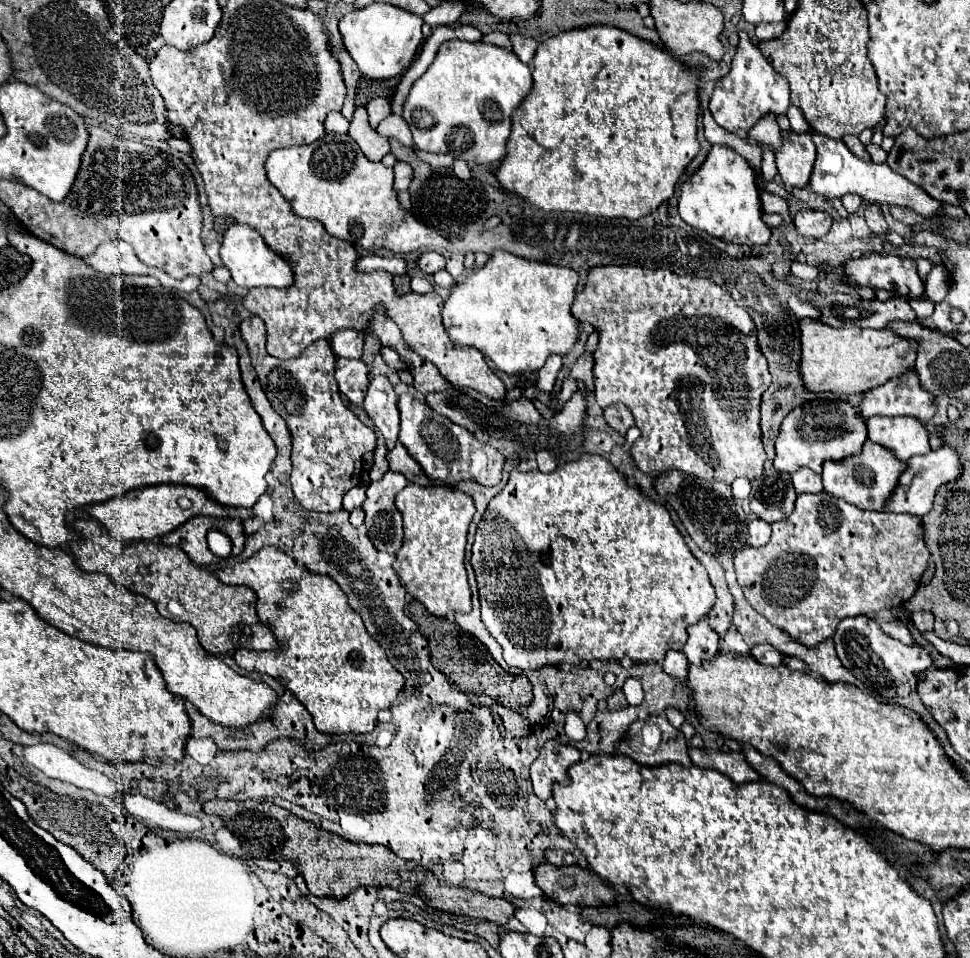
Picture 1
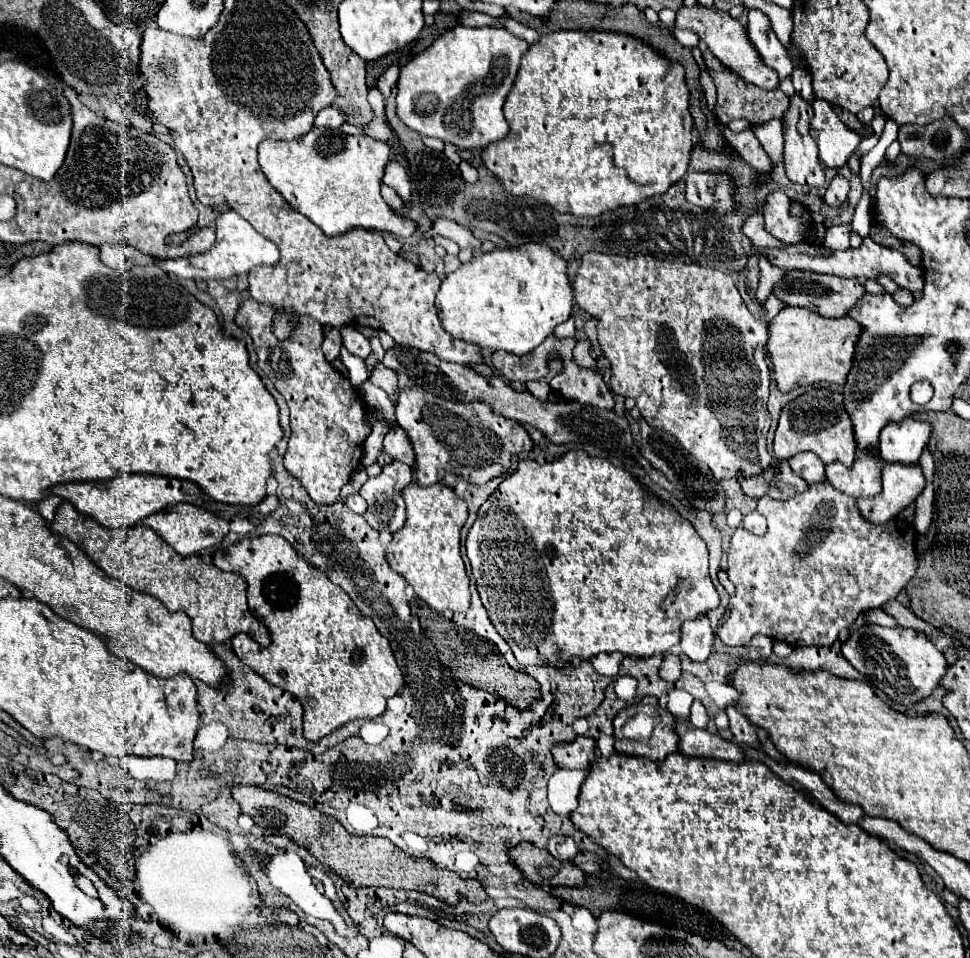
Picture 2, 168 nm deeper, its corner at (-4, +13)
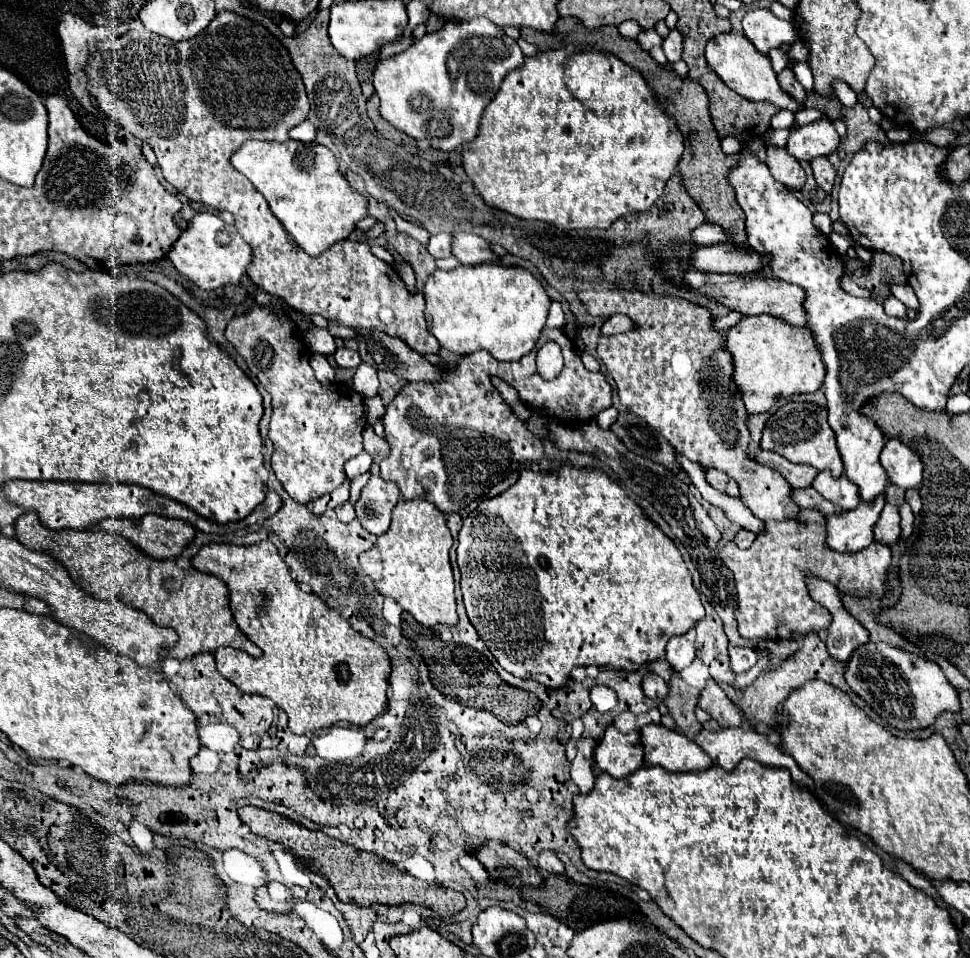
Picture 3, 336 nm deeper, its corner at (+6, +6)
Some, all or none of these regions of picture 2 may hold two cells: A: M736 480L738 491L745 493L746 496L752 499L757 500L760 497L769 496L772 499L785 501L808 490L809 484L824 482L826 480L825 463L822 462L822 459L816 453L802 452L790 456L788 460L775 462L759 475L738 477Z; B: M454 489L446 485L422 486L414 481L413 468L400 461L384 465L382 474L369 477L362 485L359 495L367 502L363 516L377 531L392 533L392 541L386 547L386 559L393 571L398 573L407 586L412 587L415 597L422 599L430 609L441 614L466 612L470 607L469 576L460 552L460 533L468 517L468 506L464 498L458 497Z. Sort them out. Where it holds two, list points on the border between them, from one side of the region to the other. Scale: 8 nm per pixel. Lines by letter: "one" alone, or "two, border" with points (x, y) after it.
A: two, border (787, 460), (790, 469), (808, 484)
B: two, border (413, 481), (402, 491), (404, 522), (392, 534)

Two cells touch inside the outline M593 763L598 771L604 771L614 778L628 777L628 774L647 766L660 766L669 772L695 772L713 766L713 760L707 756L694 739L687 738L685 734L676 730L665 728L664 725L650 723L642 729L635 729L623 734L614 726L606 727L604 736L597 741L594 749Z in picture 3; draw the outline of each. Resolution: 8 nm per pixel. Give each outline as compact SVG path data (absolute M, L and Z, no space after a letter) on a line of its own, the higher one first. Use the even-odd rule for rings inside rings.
M609 724L604 736L597 741L593 763L598 771L607 772L617 779L628 777L628 774L643 768L644 746L640 730L623 734L614 724Z
M661 723L642 727L640 734L647 766L660 766L669 772L695 772L714 764L694 739L665 728Z

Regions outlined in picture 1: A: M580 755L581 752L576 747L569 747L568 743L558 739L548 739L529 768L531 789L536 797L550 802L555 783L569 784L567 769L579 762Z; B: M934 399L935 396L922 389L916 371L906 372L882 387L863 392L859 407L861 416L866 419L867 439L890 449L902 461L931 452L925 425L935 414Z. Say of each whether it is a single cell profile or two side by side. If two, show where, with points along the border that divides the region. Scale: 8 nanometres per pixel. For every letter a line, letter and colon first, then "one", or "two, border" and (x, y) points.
A: one
B: two, border (866, 419), (872, 415), (914, 415), (924, 425)

